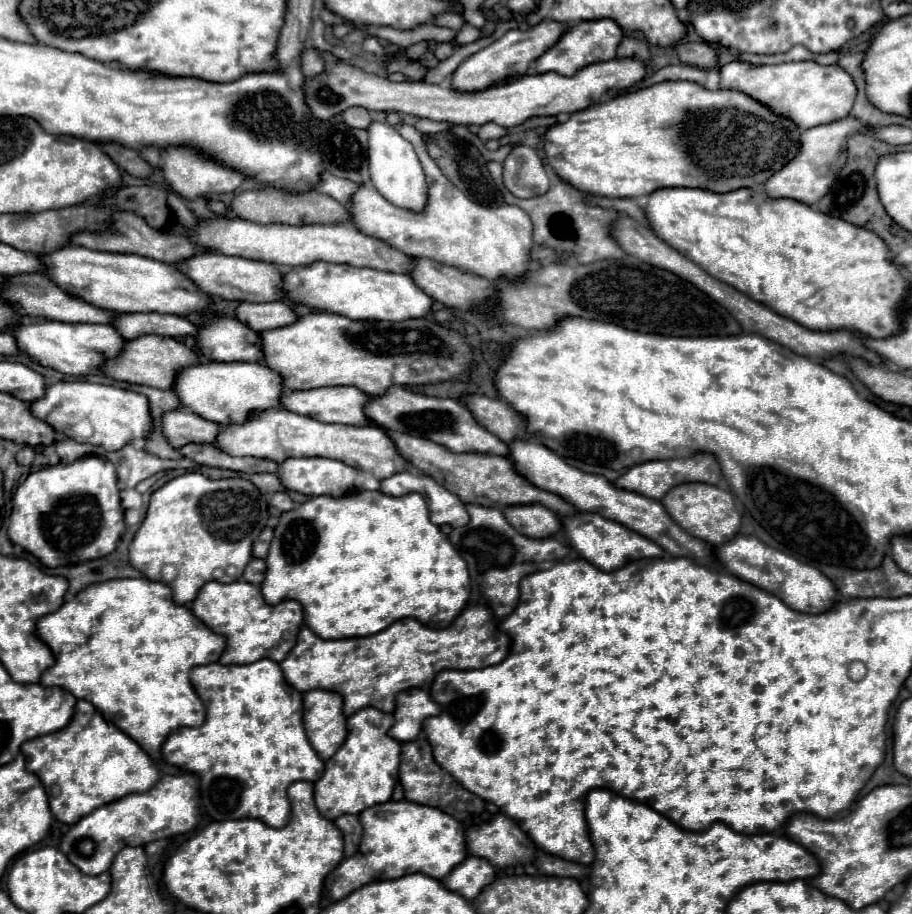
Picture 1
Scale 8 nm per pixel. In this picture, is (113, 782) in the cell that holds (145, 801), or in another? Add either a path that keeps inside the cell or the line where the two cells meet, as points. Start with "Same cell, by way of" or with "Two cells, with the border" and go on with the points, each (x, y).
Two cells, with the border (71, 825), (76, 824), (81, 818), (95, 810), (95, 808), (100, 808), (105, 804), (110, 804), (135, 792), (147, 792), (160, 780), (161, 775)

